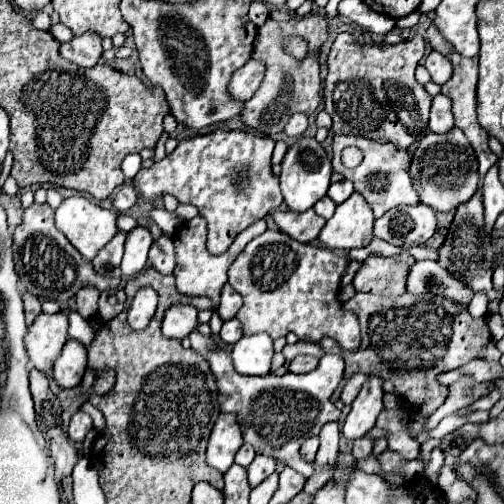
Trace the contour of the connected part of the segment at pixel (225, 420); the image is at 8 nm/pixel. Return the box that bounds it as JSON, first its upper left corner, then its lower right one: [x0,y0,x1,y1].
[207,414,243,472]

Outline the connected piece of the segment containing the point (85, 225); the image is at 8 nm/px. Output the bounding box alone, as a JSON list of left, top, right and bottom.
[55,196,117,260]

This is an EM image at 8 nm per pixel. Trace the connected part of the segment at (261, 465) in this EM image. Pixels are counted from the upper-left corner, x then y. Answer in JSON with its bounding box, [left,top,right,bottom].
[249,456,275,488]

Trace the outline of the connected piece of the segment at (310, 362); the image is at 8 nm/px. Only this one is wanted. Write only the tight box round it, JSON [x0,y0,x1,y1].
[289,356,319,374]

